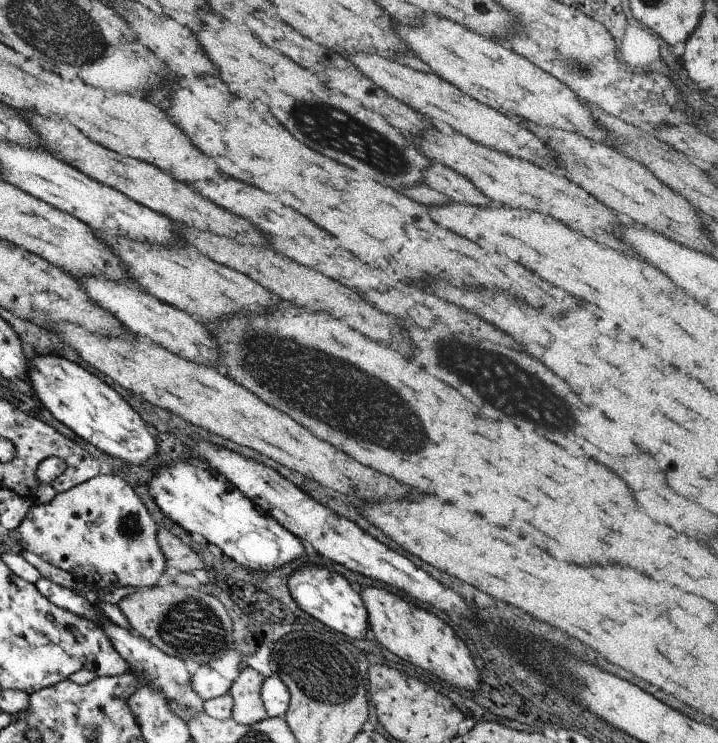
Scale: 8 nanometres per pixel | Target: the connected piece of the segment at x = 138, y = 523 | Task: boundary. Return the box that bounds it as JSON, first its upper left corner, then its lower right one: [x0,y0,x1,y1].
[15,472,166,590]

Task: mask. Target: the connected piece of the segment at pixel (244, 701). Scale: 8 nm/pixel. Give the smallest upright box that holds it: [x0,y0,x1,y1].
[228,666,268,726]

